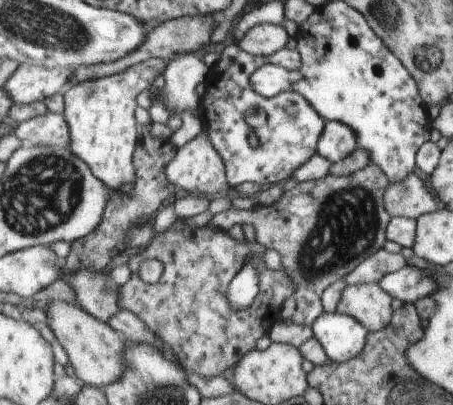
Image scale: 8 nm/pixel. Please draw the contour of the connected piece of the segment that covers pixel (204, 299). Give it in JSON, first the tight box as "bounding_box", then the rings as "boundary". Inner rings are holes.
{"bounding_box":[117,218,297,378],"boundary":[[[187,218],[177,219],[165,233],[159,233],[145,249],[131,257],[128,261],[131,277],[117,291],[119,307],[121,310],[134,313],[141,323],[145,323],[145,327],[151,329],[153,335],[159,337],[159,341],[163,341],[169,350],[172,350],[174,356],[178,357],[178,361],[184,369],[206,378],[217,377],[222,375],[225,370],[235,367],[247,353],[256,349],[255,343],[264,335],[268,335],[275,322],[279,322],[281,319],[282,303],[295,293],[297,285],[295,285],[295,281],[291,281],[291,277],[287,275],[287,271],[283,267],[279,270],[272,270],[261,261],[266,248],[256,240],[241,243],[234,238],[231,239],[228,232],[207,225],[195,226],[191,229],[187,225],[187,221]],[[249,255],[253,255],[255,269],[259,273],[259,293],[255,297],[255,301],[251,303],[251,307],[247,307],[243,311],[233,311],[229,307],[227,287],[237,272],[241,271],[241,267]],[[145,259],[158,259],[164,263],[161,277],[155,284],[147,284],[139,277],[139,265]]]}

